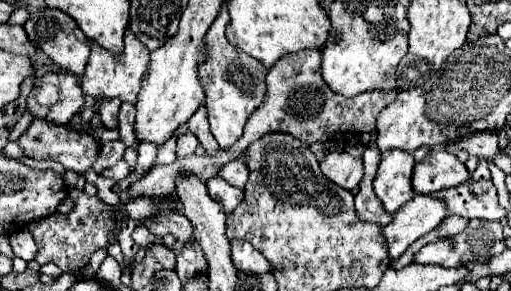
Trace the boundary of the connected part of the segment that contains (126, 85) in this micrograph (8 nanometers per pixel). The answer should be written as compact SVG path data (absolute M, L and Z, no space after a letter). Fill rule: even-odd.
M127 30L125 34L125 50L121 52L121 56L113 56L109 52L105 52L105 48L97 48L93 44L91 48L91 56L85 68L85 74L81 78L81 88L85 96L91 96L93 100L105 100L105 98L119 98L123 102L137 102L137 94L141 90L141 78L149 66L149 50L145 48L145 44L141 44L133 32Z

